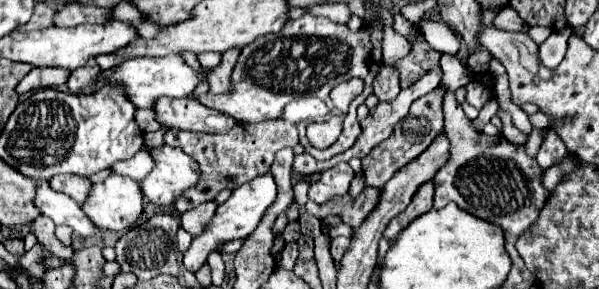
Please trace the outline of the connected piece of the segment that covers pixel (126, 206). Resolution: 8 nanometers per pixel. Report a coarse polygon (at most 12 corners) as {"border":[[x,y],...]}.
{"border":[[110,175],[82,205],[106,231],[128,231],[144,213],[138,181]]}

